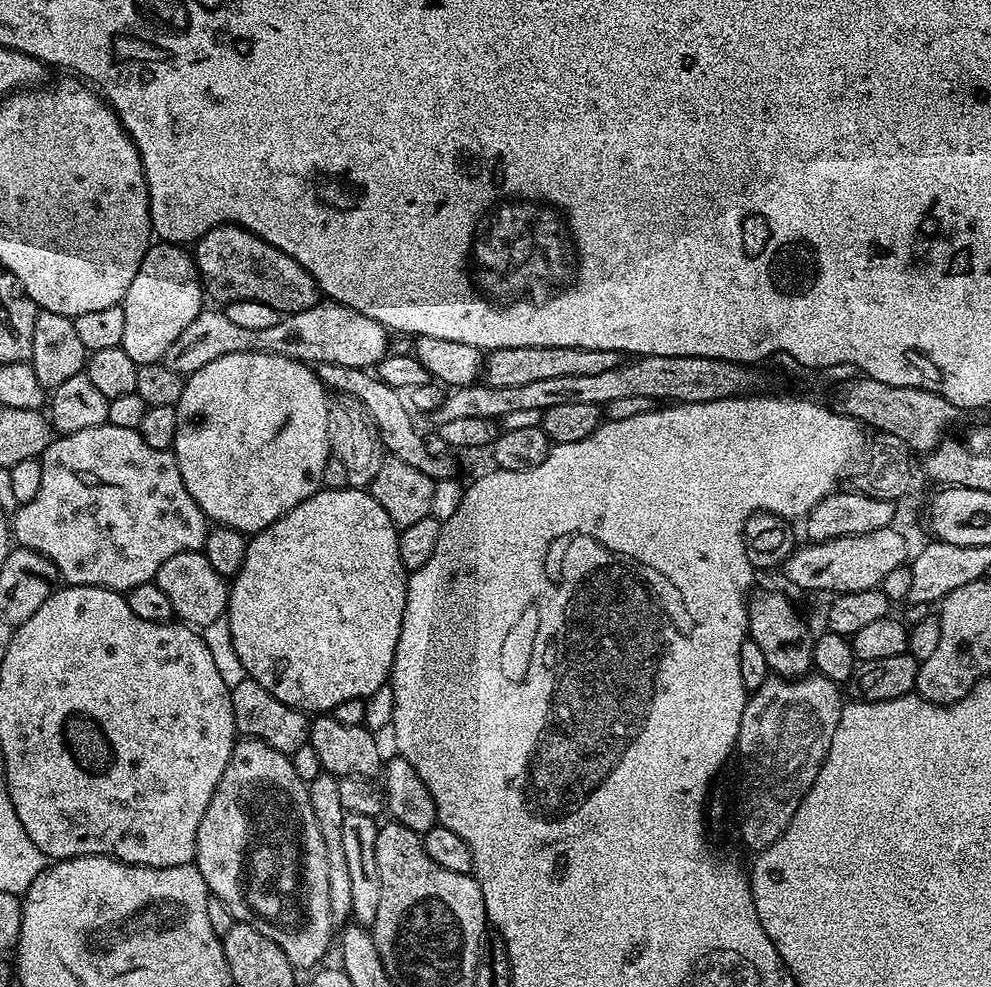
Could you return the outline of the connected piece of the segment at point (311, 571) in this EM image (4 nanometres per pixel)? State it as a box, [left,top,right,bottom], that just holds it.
[227,488,409,714]

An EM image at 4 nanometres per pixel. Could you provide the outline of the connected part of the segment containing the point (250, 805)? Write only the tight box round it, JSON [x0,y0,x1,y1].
[194,738,334,969]

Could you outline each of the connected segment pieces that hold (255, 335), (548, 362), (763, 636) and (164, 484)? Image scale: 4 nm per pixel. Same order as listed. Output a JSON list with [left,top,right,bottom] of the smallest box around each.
[[162,298,389,378],[483,346,622,386],[748,592,814,678],[10,423,210,594]]

